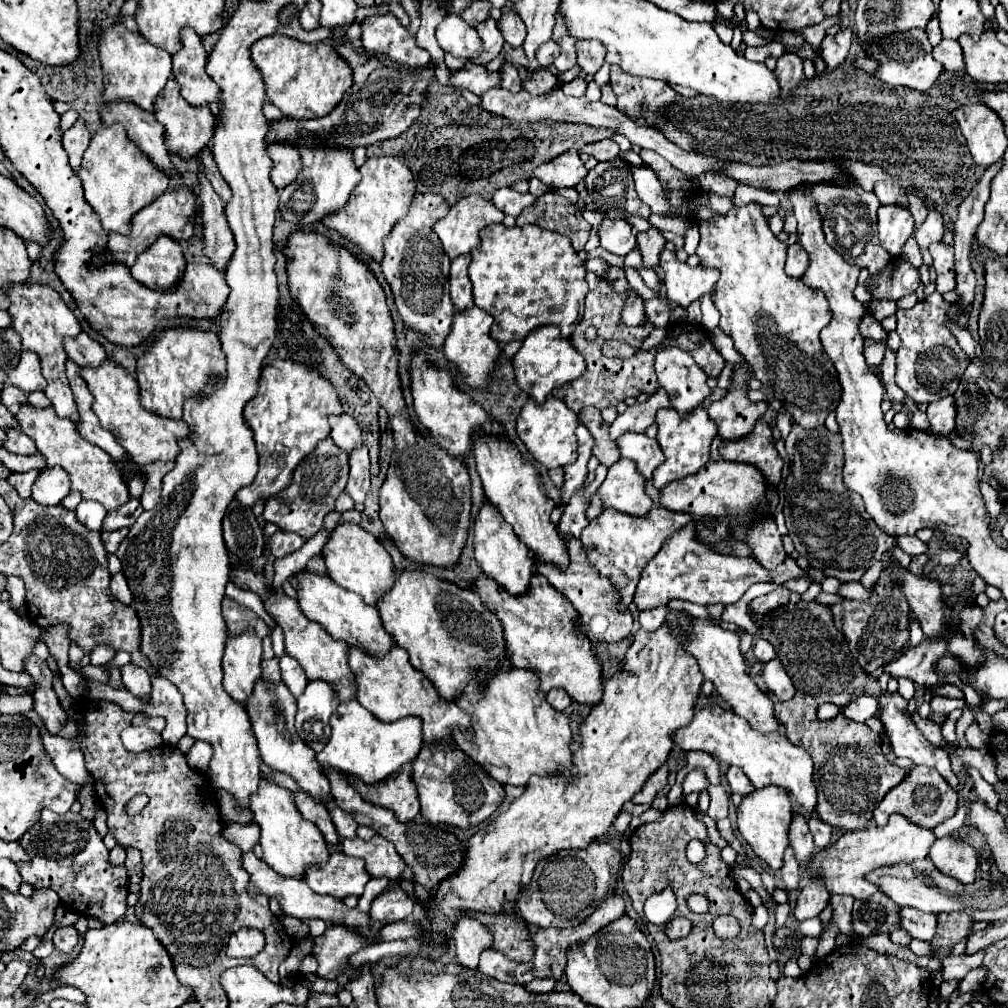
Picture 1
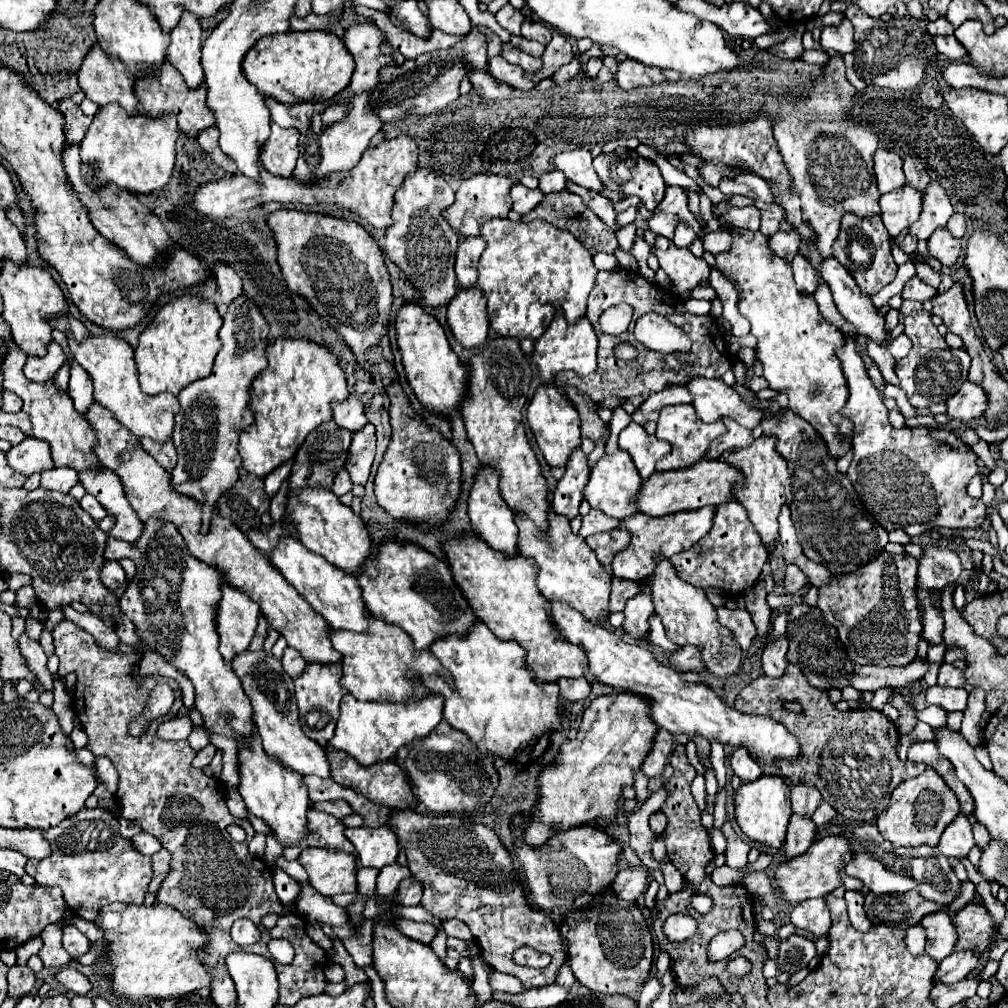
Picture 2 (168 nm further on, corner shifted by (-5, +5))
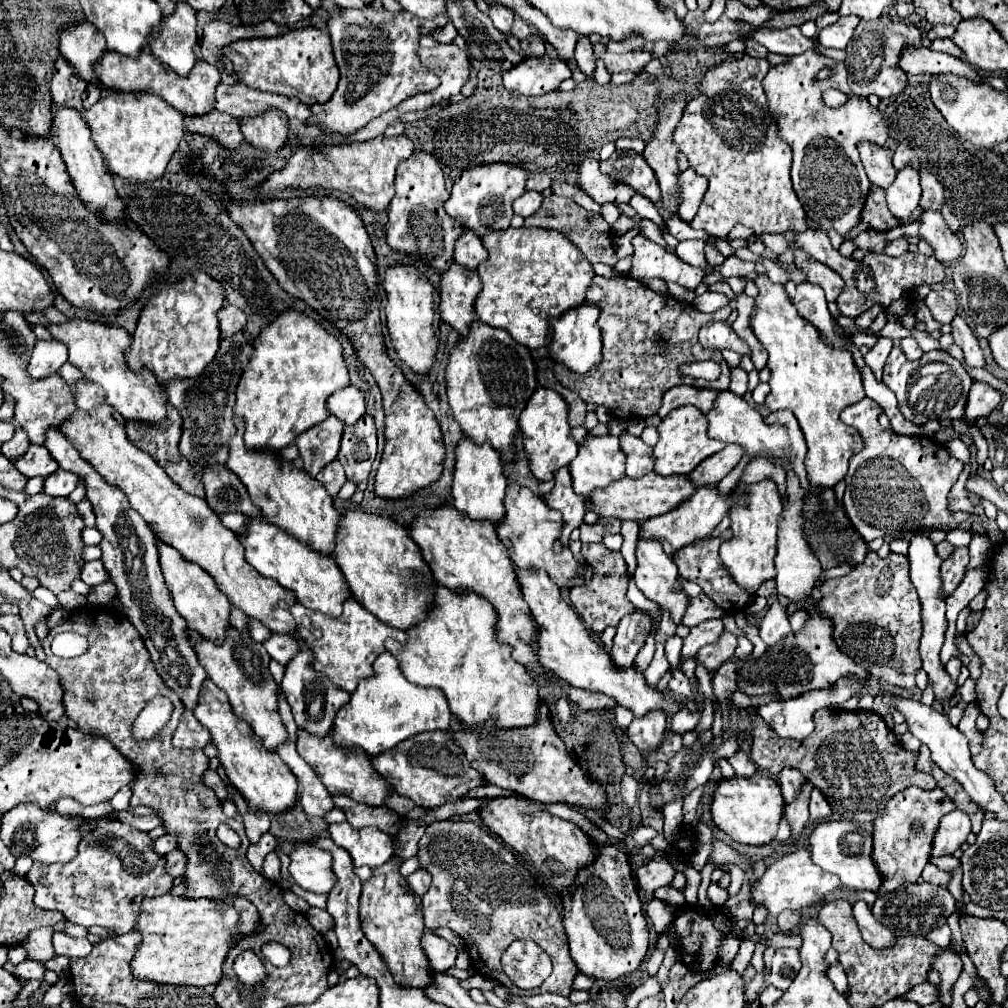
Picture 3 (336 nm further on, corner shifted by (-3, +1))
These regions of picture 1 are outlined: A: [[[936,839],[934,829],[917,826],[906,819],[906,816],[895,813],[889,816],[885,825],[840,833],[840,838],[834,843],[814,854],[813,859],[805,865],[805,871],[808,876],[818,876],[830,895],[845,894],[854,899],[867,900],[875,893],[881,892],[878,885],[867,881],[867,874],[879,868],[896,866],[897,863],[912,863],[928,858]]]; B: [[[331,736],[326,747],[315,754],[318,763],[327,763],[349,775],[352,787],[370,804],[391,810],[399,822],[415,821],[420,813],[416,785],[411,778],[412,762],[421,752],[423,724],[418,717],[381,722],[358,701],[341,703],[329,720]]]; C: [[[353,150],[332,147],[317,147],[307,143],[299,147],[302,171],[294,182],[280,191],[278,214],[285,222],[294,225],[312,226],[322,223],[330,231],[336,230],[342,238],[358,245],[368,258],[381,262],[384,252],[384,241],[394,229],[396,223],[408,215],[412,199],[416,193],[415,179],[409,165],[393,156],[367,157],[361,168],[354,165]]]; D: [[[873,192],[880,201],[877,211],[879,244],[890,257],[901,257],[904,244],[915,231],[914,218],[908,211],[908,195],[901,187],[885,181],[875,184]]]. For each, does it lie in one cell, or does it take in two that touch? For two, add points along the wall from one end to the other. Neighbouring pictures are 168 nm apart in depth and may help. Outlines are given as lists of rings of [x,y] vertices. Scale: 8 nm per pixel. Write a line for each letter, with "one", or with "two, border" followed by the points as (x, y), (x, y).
A: one
B: two, border (411, 763), (406, 762), (385, 778), (370, 784), (353, 775), (349, 776)
C: two, border (359, 169), (359, 182), (349, 194), (346, 205), (330, 213), (322, 222)
D: two, border (880, 205), (895, 204), (907, 209)

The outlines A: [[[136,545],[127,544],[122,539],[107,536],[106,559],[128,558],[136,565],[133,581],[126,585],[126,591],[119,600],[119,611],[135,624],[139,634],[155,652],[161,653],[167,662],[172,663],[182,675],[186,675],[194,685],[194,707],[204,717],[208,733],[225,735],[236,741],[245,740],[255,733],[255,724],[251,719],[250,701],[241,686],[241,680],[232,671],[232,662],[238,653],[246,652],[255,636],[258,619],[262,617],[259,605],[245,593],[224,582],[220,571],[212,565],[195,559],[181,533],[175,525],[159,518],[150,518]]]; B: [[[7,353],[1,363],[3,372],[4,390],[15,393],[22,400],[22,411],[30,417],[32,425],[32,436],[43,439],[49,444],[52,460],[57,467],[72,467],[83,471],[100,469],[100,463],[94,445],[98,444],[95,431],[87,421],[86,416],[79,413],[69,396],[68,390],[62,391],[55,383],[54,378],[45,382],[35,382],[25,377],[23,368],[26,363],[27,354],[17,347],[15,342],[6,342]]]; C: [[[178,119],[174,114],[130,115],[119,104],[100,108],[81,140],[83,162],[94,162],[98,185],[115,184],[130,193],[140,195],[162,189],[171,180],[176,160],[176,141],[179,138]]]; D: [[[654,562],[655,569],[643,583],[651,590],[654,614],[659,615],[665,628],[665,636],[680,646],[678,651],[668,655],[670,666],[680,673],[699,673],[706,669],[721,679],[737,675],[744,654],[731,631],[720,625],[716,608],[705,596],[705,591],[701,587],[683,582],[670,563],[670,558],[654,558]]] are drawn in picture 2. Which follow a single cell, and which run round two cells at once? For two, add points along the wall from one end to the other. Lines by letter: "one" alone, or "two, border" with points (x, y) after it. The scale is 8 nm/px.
A: two, border (223, 581), (220, 585), (221, 595), (214, 621), (218, 635), (218, 652), (231, 666)
B: one
C: one
D: two, border (680, 646), (695, 645), (701, 652), (705, 668)

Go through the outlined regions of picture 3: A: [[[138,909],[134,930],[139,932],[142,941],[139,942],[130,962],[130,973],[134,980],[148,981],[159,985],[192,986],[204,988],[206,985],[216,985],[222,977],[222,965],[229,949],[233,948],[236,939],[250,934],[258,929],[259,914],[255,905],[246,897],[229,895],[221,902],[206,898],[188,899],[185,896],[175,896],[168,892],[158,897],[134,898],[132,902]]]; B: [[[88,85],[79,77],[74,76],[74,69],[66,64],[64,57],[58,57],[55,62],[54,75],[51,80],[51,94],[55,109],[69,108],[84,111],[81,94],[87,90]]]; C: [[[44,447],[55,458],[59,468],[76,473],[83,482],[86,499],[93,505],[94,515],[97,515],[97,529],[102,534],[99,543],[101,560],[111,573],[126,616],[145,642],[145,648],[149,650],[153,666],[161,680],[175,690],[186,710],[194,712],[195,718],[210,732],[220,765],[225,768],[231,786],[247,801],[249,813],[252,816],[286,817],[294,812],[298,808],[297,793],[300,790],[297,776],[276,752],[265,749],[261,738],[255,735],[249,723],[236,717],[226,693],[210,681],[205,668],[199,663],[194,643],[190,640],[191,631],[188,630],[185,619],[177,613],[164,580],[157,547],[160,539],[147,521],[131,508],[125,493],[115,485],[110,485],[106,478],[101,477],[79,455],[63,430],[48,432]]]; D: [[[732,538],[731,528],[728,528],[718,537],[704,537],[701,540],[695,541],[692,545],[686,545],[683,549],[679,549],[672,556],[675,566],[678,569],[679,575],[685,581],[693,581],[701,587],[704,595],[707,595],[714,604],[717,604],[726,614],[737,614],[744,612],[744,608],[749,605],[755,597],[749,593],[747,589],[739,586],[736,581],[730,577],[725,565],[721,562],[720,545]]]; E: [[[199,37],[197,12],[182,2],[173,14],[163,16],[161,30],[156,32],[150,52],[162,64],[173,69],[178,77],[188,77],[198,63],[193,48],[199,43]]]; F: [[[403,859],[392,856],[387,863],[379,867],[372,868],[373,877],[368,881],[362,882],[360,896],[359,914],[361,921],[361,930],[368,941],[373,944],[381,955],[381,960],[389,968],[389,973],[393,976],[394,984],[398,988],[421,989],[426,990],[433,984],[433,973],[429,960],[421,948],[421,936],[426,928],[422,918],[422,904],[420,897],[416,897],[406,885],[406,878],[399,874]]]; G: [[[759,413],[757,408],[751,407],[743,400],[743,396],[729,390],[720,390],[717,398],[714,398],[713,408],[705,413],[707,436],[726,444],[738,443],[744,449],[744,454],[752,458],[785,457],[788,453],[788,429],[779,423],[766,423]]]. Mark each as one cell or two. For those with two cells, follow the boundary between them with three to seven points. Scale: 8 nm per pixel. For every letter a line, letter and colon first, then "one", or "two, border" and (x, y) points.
A: one
B: one
C: two, border (207, 677), (201, 685), (194, 711)
D: one
E: one
F: one
G: one

